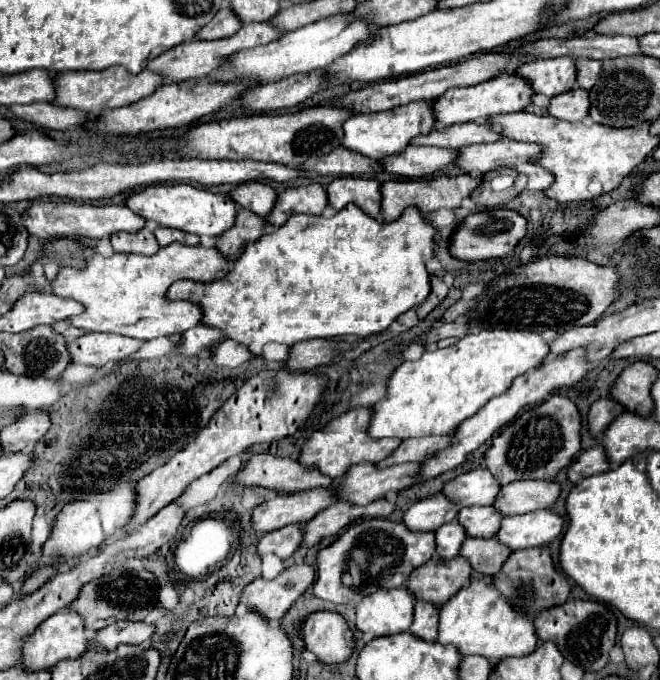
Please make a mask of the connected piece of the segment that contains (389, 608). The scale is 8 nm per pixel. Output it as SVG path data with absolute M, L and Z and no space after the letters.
M406 587L378 589L364 597L356 607L356 627L376 637L408 631L412 625L416 599Z

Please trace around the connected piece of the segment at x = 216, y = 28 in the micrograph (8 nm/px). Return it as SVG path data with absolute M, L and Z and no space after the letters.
M226 7L226 9L220 9L218 15L202 29L198 31L198 39L222 39L222 37L230 37L234 35L238 29L242 27L242 21L236 17L236 13Z

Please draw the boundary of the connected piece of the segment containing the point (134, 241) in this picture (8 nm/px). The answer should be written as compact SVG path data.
M148 227L136 233L114 233L112 247L118 253L140 253L140 255L154 255L160 249L154 233Z

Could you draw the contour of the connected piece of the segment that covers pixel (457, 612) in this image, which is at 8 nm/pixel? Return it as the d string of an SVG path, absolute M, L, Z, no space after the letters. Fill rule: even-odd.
M472 581L442 605L438 641L442 645L456 645L462 655L482 655L494 663L504 657L528 655L538 645L532 617L512 609L498 589L484 581Z

